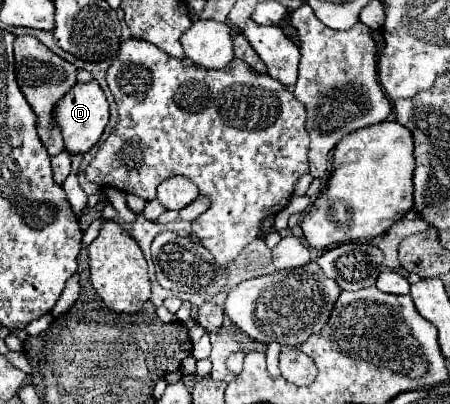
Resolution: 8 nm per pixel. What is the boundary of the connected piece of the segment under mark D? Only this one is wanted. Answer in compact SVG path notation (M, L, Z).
M95 80L85 84L77 82L53 110L55 110L55 126L59 126L65 150L69 154L85 154L89 148L93 148L109 122L109 104Z

